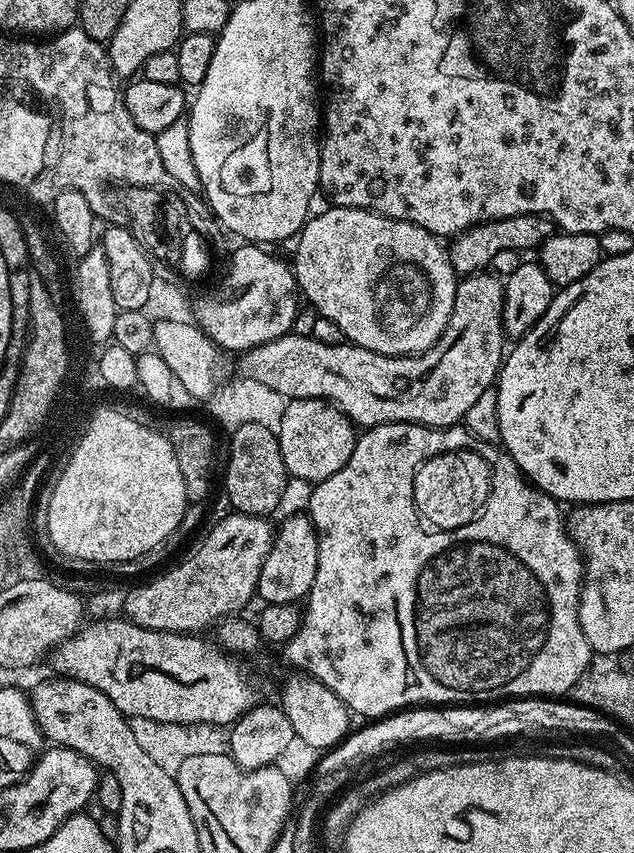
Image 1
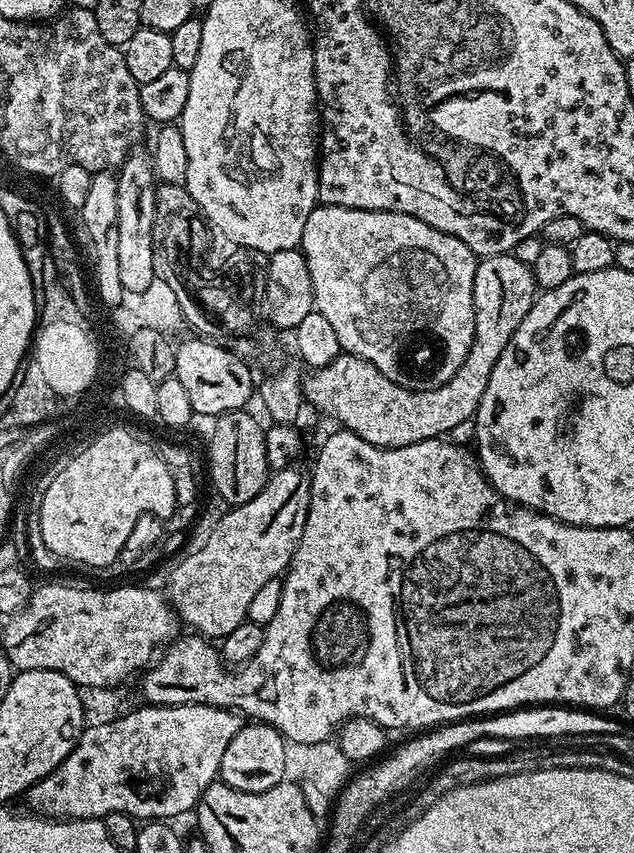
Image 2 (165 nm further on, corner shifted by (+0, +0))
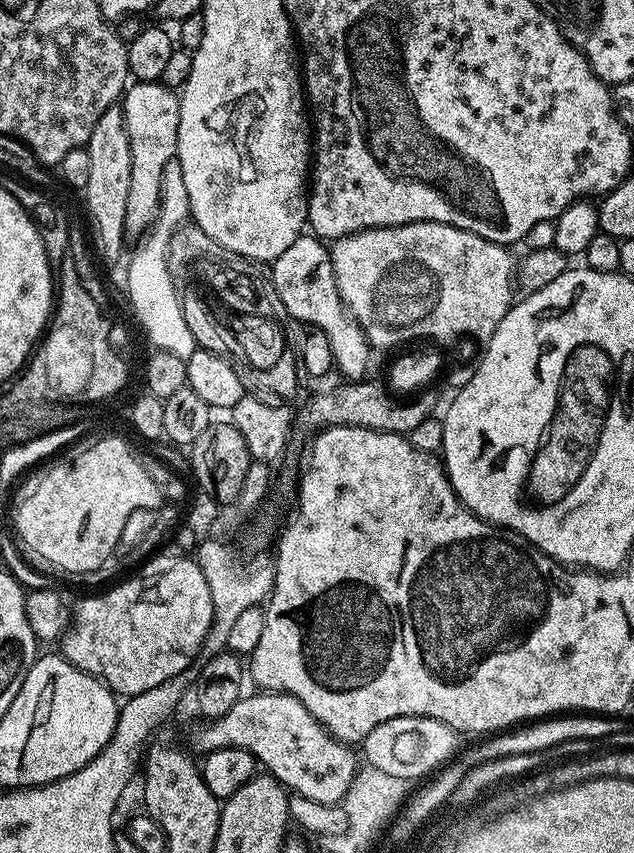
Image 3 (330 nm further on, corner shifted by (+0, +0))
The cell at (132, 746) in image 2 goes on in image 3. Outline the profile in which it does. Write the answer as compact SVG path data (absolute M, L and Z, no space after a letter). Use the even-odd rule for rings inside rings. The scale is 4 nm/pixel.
M261 691L260 696L241 695L237 704L217 720L200 722L192 732L195 751L207 754L215 748L244 748L256 757L261 765L289 793L310 799L312 802L339 805L350 790L358 769L358 762L351 747L341 744L321 726L298 702L298 698L285 692Z

